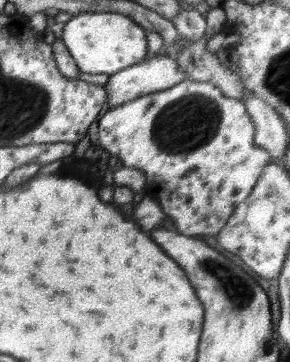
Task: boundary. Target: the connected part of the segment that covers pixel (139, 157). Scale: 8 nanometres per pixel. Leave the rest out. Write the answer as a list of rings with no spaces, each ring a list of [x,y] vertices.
[[[187,78],[171,88],[139,96],[135,100],[126,101],[125,104],[119,104],[115,108],[109,109],[103,117],[98,120],[97,126],[98,140],[101,147],[107,150],[111,155],[118,157],[124,164],[124,167],[135,168],[145,174],[145,179],[147,180],[146,193],[161,206],[164,214],[173,220],[177,228],[176,231],[184,236],[216,236],[225,226],[225,223],[229,220],[235,208],[241,204],[241,202],[244,202],[245,198],[251,195],[251,191],[253,191],[255,184],[257,184],[257,180],[260,174],[263,173],[265,166],[273,162],[269,151],[255,144],[254,124],[242,101],[225,96],[220,88],[217,88],[217,86],[209,81],[193,81]]]

